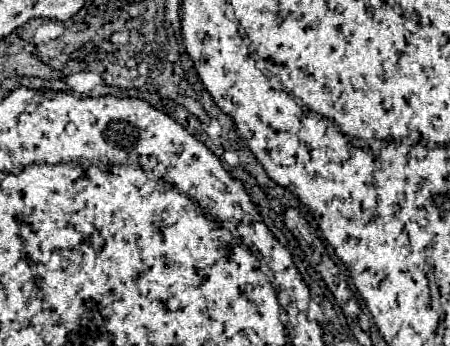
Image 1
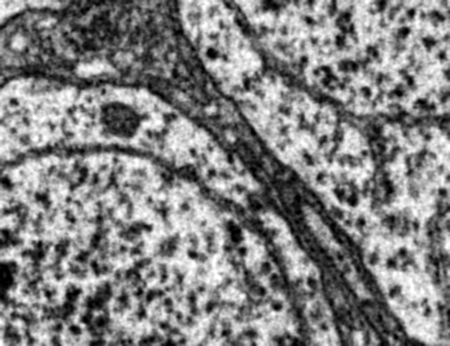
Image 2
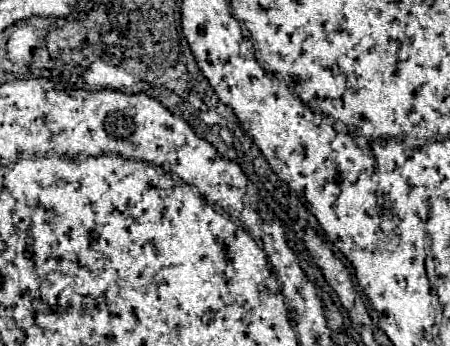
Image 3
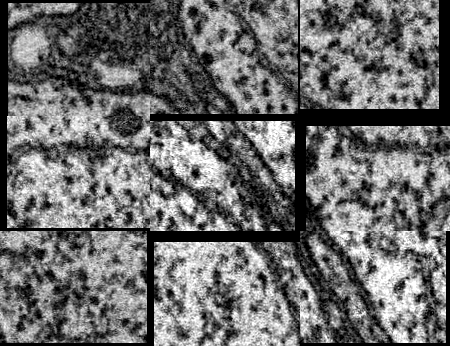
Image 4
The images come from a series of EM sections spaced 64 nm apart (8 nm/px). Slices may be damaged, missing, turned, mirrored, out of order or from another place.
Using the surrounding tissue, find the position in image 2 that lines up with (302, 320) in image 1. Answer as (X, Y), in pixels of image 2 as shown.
(309, 302)

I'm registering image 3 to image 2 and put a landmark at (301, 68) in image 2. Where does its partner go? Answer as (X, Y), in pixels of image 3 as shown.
(303, 85)

